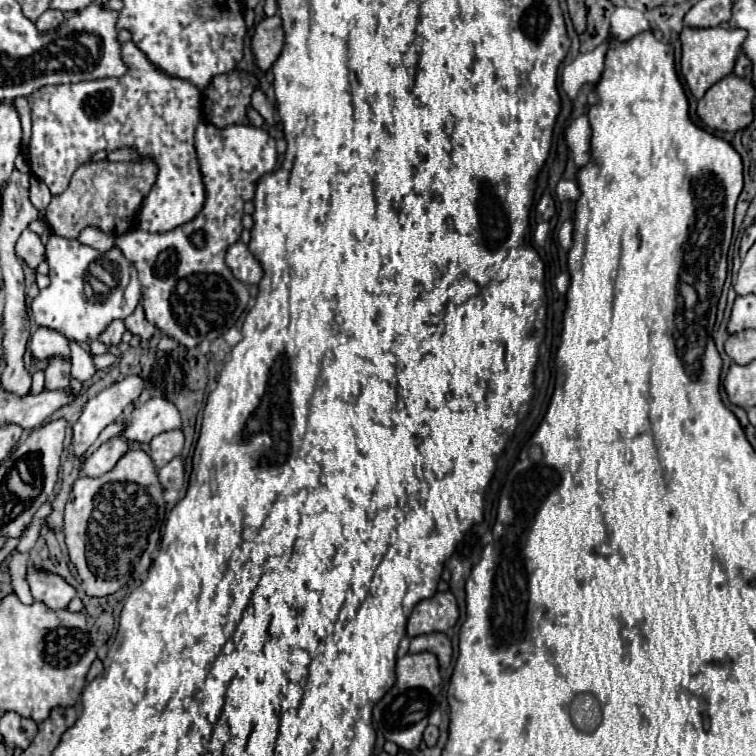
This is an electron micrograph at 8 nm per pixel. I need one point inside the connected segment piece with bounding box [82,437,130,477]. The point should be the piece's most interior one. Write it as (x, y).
(103, 460)

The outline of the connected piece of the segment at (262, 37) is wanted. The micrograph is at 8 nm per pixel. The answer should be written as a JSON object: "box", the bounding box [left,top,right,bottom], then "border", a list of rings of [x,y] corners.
{"box":[252,15,284,71],"border":[[[278,15],[266,17],[254,33],[252,49],[256,59],[260,61],[258,67],[262,71],[268,71],[284,47],[284,31],[282,31],[282,19]]]}

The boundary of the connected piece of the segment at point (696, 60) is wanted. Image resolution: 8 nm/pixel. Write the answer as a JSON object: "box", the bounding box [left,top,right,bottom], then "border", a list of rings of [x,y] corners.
{"box":[680,27,746,99],"border":[[[686,27],[680,33],[682,41],[682,75],[696,99],[700,99],[716,81],[724,79],[734,71],[736,57],[742,49],[742,43],[746,39],[744,29],[730,29],[730,27],[712,27],[712,29],[694,29]]]}

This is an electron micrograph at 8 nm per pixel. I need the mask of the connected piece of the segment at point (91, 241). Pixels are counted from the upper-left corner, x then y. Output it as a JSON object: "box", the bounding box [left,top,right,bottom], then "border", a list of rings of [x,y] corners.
{"box":[78,227,114,253],"border":[[[86,227],[86,229],[80,233],[78,241],[80,241],[82,245],[88,245],[88,247],[100,251],[100,253],[106,253],[108,249],[114,247],[114,237],[102,233],[102,231],[94,229],[94,227]]]}

